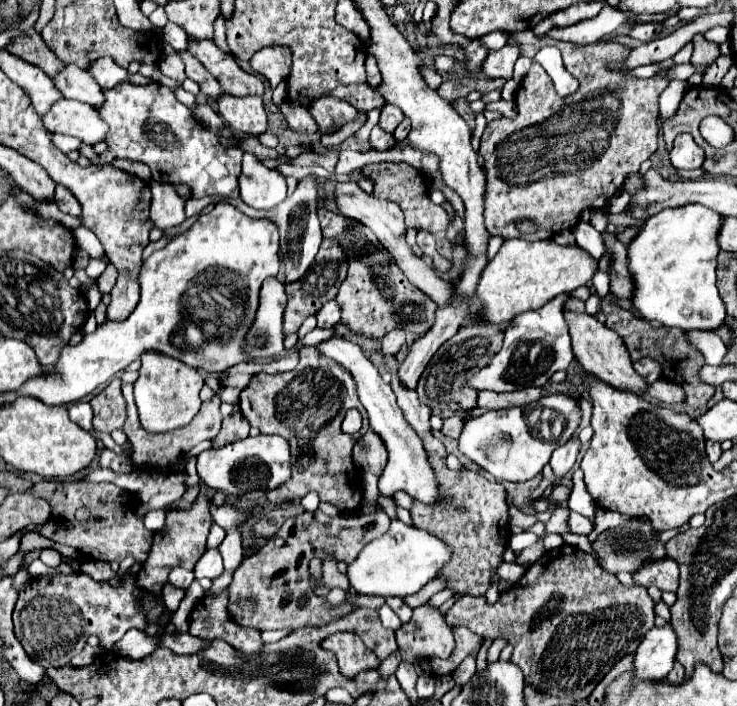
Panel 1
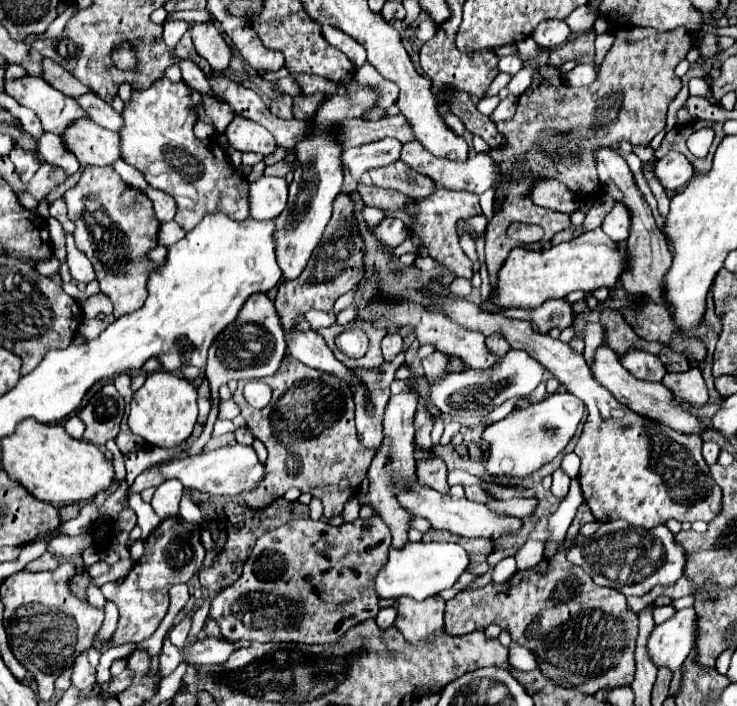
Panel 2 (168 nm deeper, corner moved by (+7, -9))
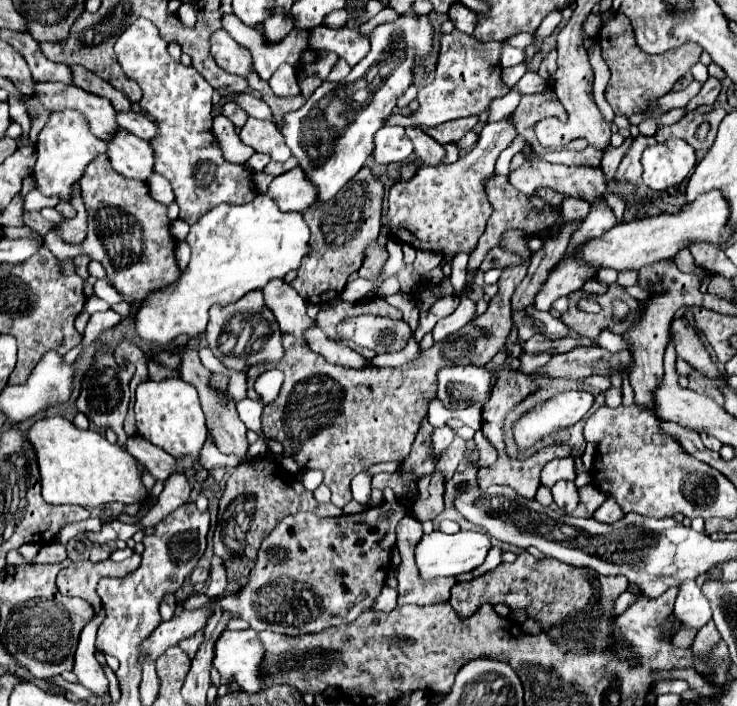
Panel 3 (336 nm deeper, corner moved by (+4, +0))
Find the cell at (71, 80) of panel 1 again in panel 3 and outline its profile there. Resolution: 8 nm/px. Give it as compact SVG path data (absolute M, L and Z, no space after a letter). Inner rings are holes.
M119 112L117 122L121 124L121 128L143 140L153 140L157 136L157 124L137 112Z

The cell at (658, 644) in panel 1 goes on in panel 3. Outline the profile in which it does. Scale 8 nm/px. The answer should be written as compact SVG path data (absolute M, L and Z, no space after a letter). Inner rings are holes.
M685 580L681 584L679 596L675 600L673 616L681 624L693 626L693 628L701 628L701 626L705 626L709 622L709 618L711 618L709 602L705 602L705 596L701 594L695 580Z

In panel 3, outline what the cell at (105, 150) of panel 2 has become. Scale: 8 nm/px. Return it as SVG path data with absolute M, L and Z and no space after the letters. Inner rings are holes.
M117 132L117 136L109 142L109 160L113 170L119 174L147 182L153 174L155 152L151 142L141 140L129 132Z

